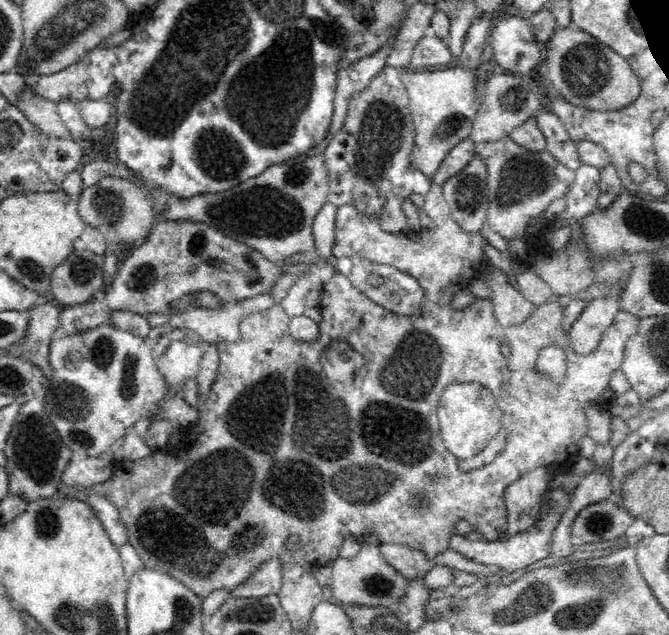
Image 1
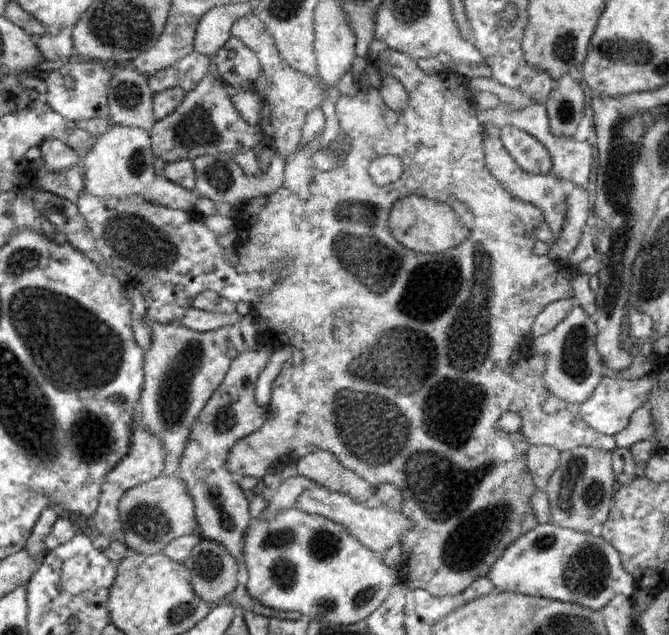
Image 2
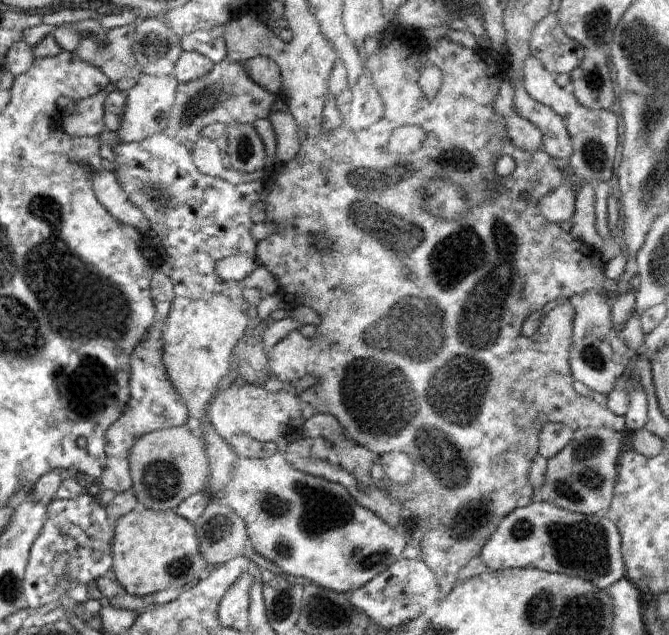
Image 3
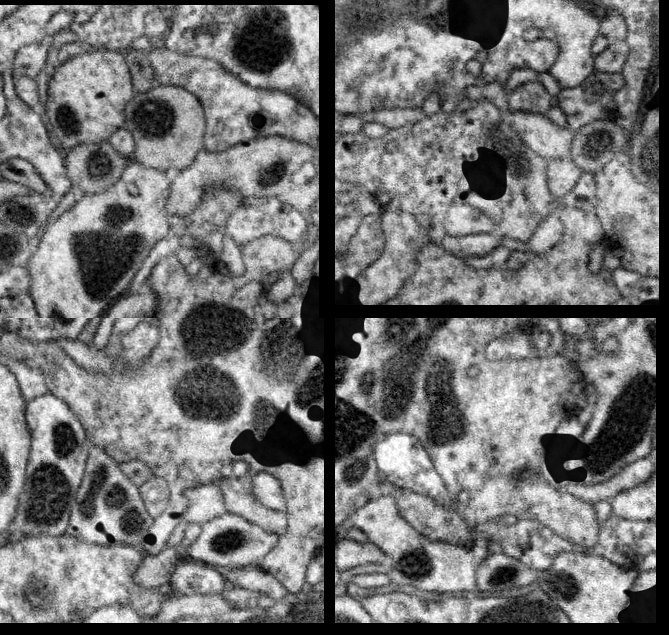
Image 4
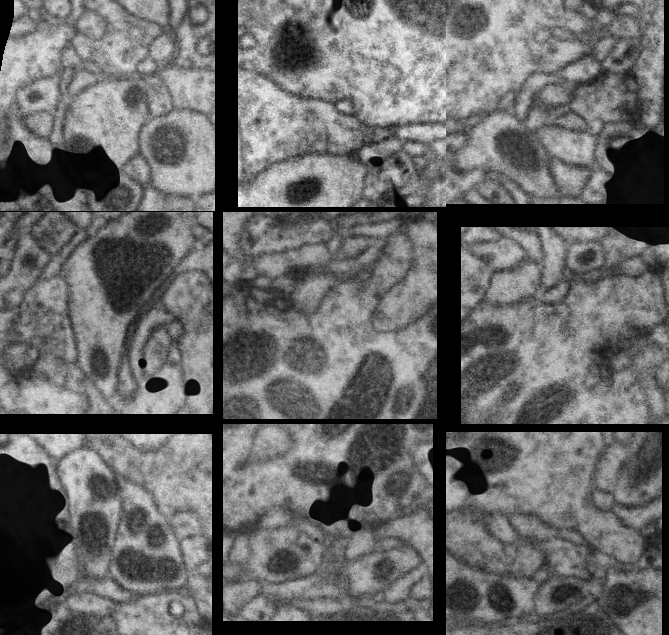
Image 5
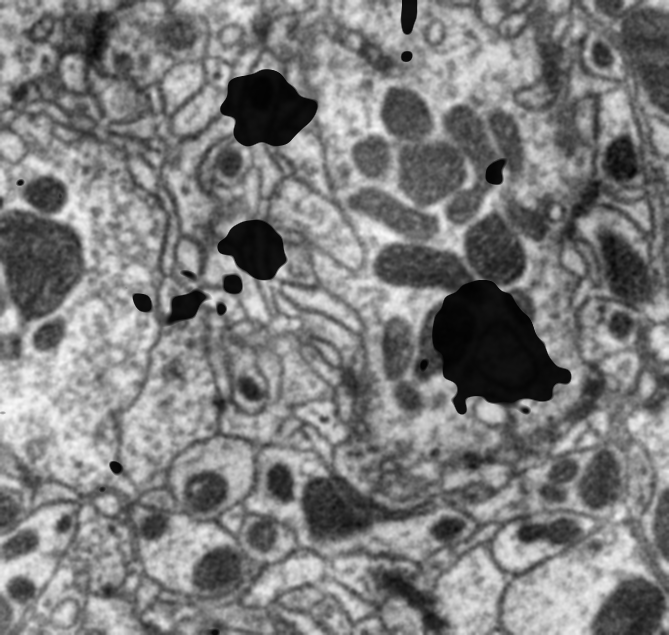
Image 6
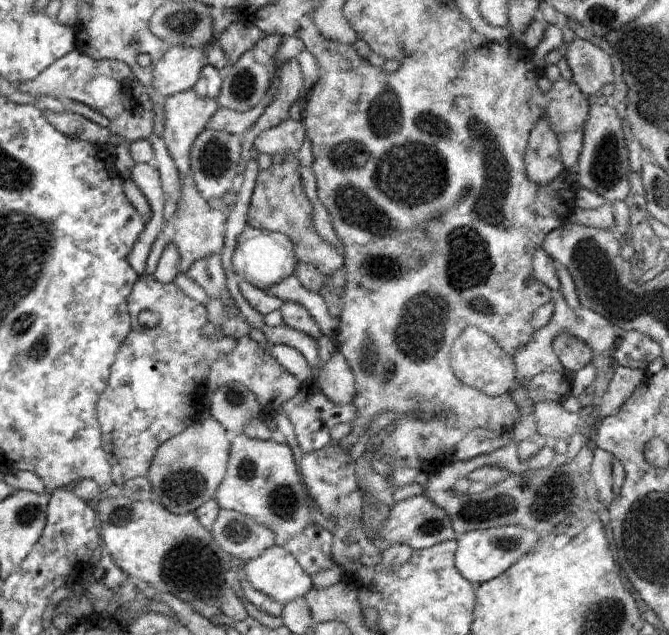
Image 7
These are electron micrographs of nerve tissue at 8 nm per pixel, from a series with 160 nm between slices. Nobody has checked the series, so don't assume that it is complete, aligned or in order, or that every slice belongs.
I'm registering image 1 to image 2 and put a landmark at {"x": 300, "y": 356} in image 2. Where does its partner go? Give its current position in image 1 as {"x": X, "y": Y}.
{"x": 307, "y": 321}

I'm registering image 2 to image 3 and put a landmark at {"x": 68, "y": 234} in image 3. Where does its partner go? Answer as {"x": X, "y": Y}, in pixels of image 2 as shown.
{"x": 48, "y": 281}

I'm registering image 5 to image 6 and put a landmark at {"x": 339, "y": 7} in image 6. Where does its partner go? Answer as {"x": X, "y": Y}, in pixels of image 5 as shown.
{"x": 661, "y": 340}

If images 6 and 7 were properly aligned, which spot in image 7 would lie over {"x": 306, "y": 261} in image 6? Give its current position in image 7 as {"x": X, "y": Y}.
{"x": 285, "y": 259}

